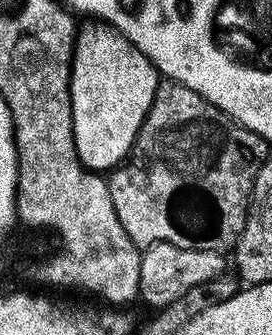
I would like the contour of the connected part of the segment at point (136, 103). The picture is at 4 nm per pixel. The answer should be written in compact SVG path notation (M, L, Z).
M88 21L76 32L72 46L70 101L74 121L74 145L82 166L108 173L128 158L136 135L162 82L151 61L107 23Z

